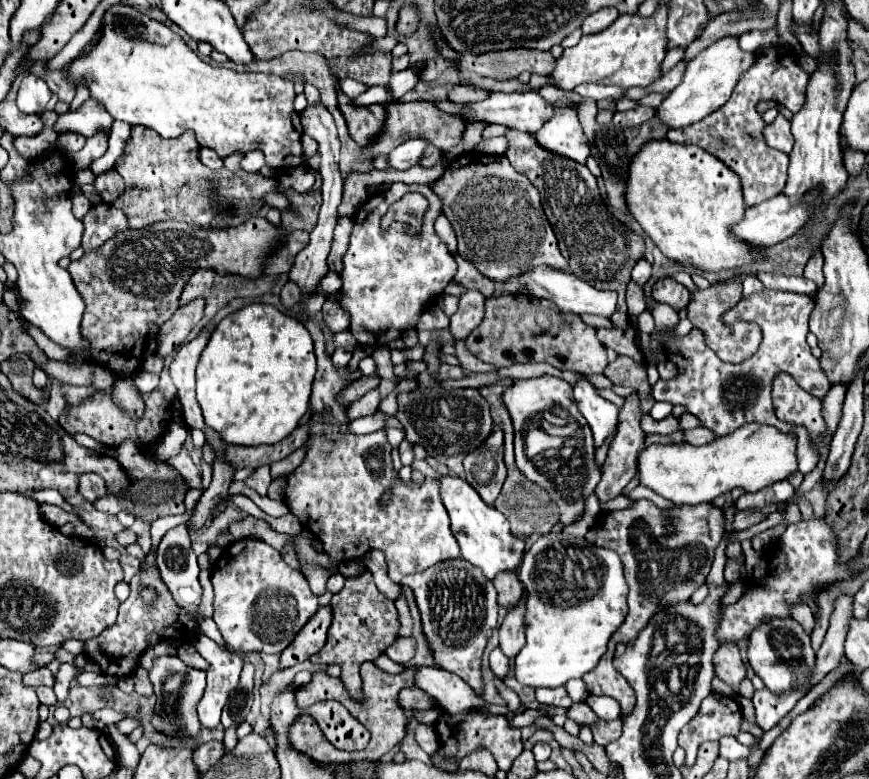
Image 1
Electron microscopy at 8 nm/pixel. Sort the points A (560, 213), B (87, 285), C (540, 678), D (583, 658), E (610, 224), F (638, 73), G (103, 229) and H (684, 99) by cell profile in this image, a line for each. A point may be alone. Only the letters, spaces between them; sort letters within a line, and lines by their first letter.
A E
B
C D
F
G
H

